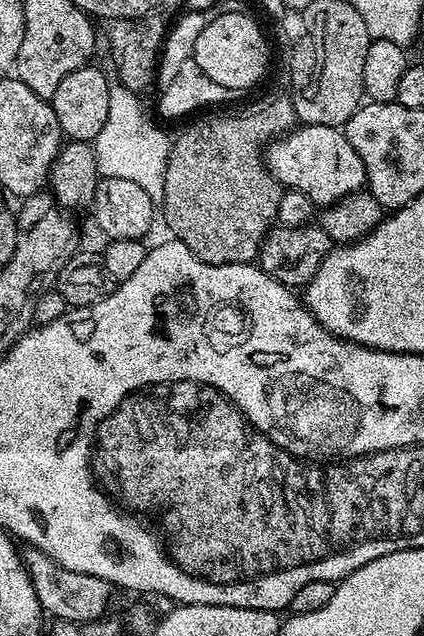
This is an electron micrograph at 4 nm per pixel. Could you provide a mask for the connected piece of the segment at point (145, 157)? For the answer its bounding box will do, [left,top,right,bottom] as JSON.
[92,81,170,202]

